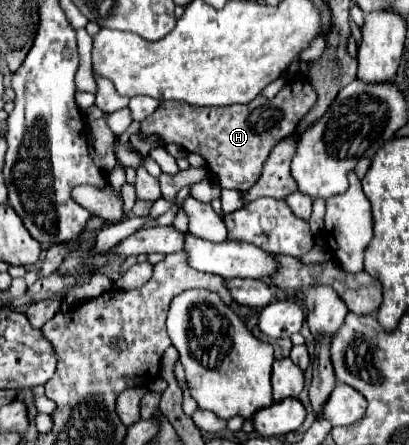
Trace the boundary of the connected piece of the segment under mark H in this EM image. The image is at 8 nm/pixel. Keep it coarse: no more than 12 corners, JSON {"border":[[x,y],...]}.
{"border":[[308,80],[224,108],[162,102],[144,134],[250,190],[316,102]]}

